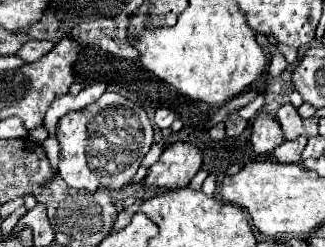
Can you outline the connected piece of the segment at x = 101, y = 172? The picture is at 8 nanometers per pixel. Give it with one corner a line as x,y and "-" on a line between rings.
105,92
97,102
89,104
83,110
73,110
61,116
57,124
57,142
59,142
59,174
61,178
71,186
71,188
85,188
89,192
95,192
97,188
121,188
131,182
135,176
143,156
149,152
153,144
153,124
147,116
147,112
139,106
133,104
131,100
123,98
121,94
115,92

